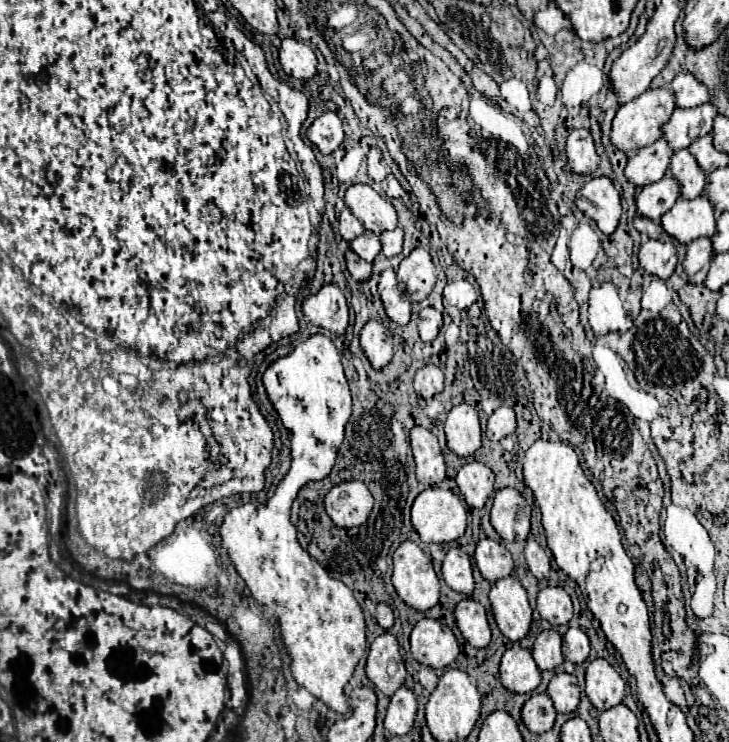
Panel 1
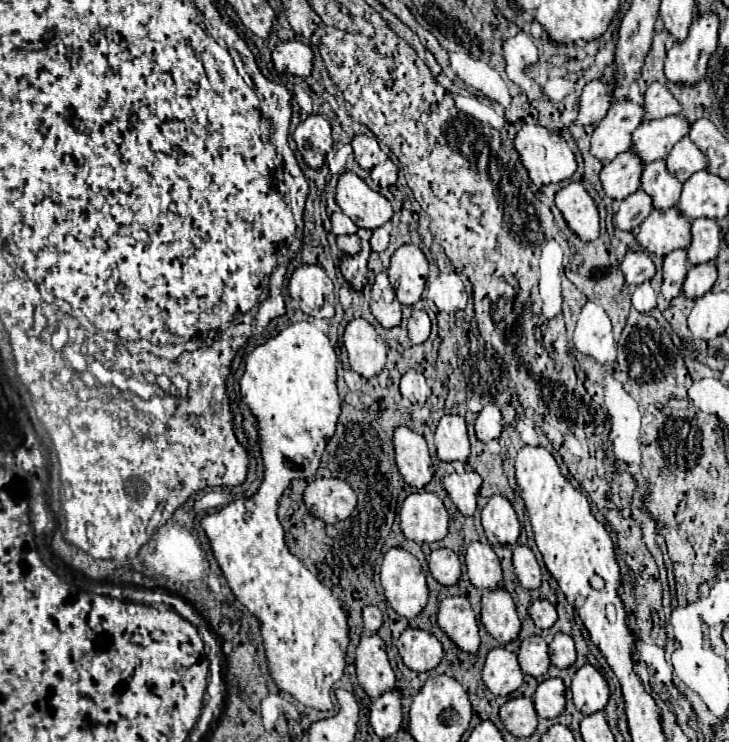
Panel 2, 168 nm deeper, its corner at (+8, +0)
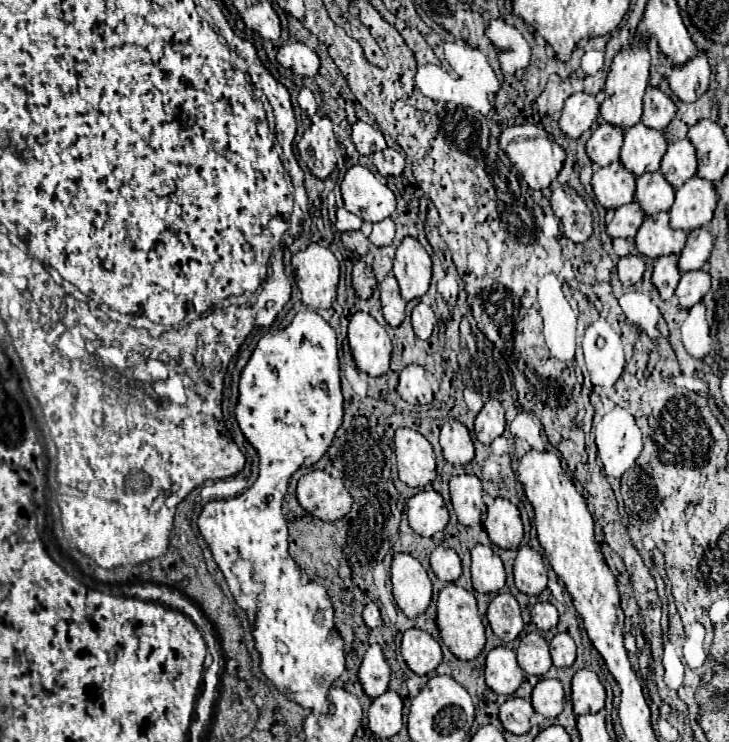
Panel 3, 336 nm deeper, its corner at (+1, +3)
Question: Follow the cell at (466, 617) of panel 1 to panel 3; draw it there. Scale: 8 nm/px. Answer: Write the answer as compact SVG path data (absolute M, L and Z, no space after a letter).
M447 584L439 592L437 600L437 628L441 632L441 640L451 650L451 654L459 660L473 660L481 654L485 646L485 626L481 622L481 616L477 612L475 596L455 584Z

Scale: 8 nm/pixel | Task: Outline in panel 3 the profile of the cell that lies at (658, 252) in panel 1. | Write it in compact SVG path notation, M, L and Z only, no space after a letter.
M633 254L621 258L617 264L617 274L619 274L619 280L625 288L639 284L643 278L643 272L645 272L645 262Z

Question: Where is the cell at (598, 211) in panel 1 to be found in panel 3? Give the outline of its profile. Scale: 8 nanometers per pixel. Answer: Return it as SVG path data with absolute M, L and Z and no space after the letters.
M557 186L551 194L551 208L563 224L563 234L571 242L585 242L593 232L593 218L583 198L569 186Z

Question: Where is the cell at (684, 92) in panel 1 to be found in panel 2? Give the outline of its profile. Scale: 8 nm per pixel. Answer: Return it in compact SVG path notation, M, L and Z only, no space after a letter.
M652 83L644 95L644 107L646 107L646 119L662 119L668 115L678 115L682 111L682 105L678 99L670 93L670 89L662 83Z

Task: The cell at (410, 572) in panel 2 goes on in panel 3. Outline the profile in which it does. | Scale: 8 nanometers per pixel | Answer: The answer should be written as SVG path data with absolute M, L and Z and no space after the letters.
M395 554L391 564L395 604L407 618L423 614L431 602L431 580L427 570L411 554Z

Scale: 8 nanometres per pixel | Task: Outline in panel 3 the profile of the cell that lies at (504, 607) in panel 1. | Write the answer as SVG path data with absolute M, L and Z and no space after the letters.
M499 592L487 610L487 620L491 630L495 632L497 638L505 642L513 642L519 632L523 630L523 620L521 620L521 608L515 600L513 594L509 592Z

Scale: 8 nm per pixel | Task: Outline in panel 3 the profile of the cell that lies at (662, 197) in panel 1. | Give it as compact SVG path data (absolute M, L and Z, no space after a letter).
M637 202L625 204L621 208L615 210L613 220L607 224L605 232L609 234L609 238L633 238L643 222L645 214L641 212L641 208L637 208Z

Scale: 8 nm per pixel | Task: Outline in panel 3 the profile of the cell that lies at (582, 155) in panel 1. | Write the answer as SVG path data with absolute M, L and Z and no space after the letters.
M521 124L521 126L509 126L499 134L499 146L511 160L511 164L519 170L523 180L533 190L547 188L559 174L563 162L565 162L565 150L553 142L553 138L535 124Z

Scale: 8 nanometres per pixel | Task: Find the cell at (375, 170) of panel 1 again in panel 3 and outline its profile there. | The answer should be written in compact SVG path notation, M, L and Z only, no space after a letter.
M357 120L351 128L353 128L351 138L353 138L353 144L355 144L359 154L371 156L375 150L381 150L381 148L387 146L383 134L377 128L373 128L371 124Z

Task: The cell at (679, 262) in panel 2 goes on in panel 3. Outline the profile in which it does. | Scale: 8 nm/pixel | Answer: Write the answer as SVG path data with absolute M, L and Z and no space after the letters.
M661 256L653 262L651 282L663 300L671 300L679 278L681 272L677 272L677 256Z

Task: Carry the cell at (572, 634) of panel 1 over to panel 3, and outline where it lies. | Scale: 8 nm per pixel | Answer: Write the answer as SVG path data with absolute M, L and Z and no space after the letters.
M555 634L553 640L549 642L549 652L553 666L567 668L575 662L575 642L569 634Z

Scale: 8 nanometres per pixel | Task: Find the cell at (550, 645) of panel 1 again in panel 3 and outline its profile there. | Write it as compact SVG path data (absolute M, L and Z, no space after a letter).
M527 634L521 638L517 648L517 664L525 674L543 676L551 668L549 644L539 634Z

